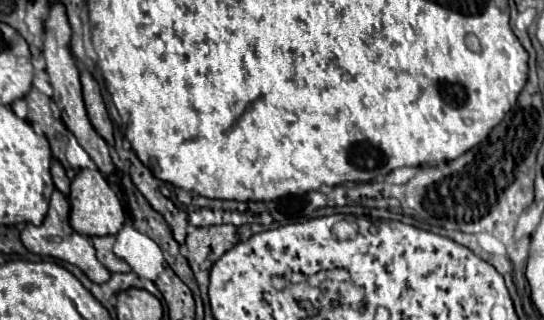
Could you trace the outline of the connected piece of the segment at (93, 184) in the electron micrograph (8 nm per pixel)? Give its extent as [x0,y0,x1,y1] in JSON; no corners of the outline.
[71,169,125,237]

